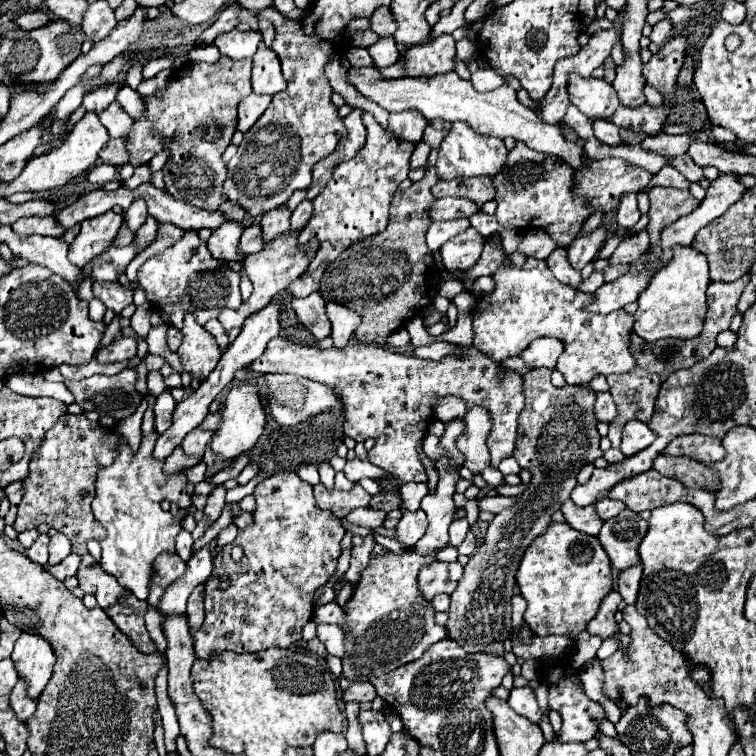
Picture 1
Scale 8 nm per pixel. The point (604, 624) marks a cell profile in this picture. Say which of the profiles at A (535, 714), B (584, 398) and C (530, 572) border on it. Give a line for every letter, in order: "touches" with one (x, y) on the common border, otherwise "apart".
A: apart
B: apart
C: touches (599, 607)

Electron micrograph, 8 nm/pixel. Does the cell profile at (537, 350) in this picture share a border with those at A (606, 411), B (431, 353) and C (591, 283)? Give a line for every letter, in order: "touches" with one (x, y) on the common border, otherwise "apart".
A: apart
B: apart
C: apart

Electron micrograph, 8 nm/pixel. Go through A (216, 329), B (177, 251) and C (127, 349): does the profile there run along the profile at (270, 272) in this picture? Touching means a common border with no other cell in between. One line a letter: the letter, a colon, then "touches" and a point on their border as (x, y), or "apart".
A: touches (221, 324)
B: touches (229, 308)
C: apart

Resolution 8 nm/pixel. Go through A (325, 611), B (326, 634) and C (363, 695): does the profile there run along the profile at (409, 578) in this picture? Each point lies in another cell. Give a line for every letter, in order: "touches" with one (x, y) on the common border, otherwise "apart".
A: touches (346, 619)
B: touches (343, 644)
C: touches (359, 681)

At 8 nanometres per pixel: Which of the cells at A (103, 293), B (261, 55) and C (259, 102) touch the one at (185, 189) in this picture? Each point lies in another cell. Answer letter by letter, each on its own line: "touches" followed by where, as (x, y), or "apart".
A: apart
B: touches (250, 75)
C: touches (236, 109)

